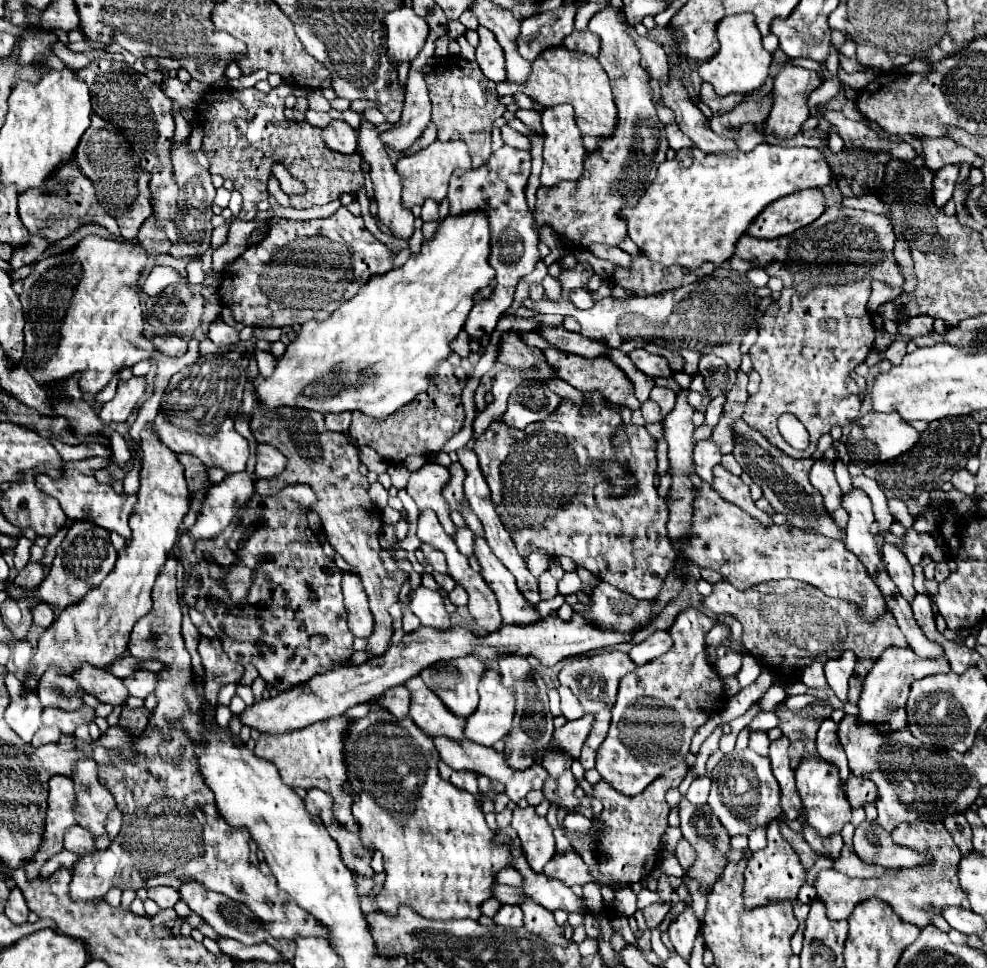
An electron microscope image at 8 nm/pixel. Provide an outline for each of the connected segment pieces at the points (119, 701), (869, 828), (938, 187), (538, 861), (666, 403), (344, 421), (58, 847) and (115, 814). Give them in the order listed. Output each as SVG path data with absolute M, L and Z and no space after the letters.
M81 663L77 667L77 671L73 671L71 675L77 683L81 683L81 687L89 693L95 695L101 703L109 703L109 705L123 705L127 699L127 689L123 685L123 679L115 677L113 673L93 667L91 663Z
M865 821L859 829L855 829L853 847L863 863L879 865L885 869L911 867L931 859L931 855L919 855L915 851L895 845L877 821Z
M945 165L943 169L935 171L935 179L933 179L933 201L937 205L943 207L951 199L957 177L959 177L959 165Z
M535 807L527 809L513 809L513 821L511 827L517 831L521 839L521 849L535 873L541 873L545 863L555 853L555 837L553 829L549 827L545 817L539 817L535 813Z
M653 387L651 391L651 399L661 407L661 411L665 411L665 415L673 409L675 403L675 393L667 387Z
M343 411L343 413L327 413L325 415L325 425L331 431L341 431L345 433L351 425L351 411Z
M53 775L53 779L49 781L49 809L45 819L45 839L41 851L33 857L29 865L25 865L29 877L37 877L43 863L51 855L63 851L63 835L67 833L67 829L77 825L75 807L77 807L77 791L73 779L65 775Z
M113 809L109 813L109 819L107 819L107 835L109 837L115 837L121 829L121 823L123 823L123 813L119 809Z

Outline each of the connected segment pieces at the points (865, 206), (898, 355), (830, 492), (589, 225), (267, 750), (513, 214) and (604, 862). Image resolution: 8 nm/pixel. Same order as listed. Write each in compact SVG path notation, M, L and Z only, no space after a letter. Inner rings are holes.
M865 193L865 195L859 195L859 197L845 197L841 201L841 205L871 211L871 213L885 213L885 205L879 201L879 197L875 193Z
M897 339L891 347L887 347L887 349L885 349L885 357L887 357L893 365L899 365L899 363L903 361L905 353L907 353L907 343L905 343L905 341L901 341L901 339Z
M815 459L813 465L811 465L811 471L809 471L809 481L825 497L825 509L829 509L833 519L837 519L837 525L841 529L845 529L847 511L841 507L843 491L839 487L837 479L835 479L833 463L825 463L823 459Z
M611 5L597 11L589 21L589 31L593 31L601 39L601 51L597 59L611 79L619 111L617 131L609 139L601 139L601 149L595 155L587 157L583 175L577 181L563 181L563 185L555 187L541 185L537 189L537 221L541 225L551 225L551 229L561 239L565 239L567 235L567 241L571 241L583 251L589 251L593 243L619 245L621 241L625 241L625 237L619 237L627 231L625 223L621 223L619 219L619 211L637 203L645 187L655 179L657 167L665 161L665 153L669 149L665 125L659 125L653 91L649 87L647 73L639 65L641 53L633 43L629 29L631 25L627 23L625 11ZM597 233L603 233L607 237L597 237Z
M327 719L285 735L261 735L255 745L255 751L257 751L255 755L267 761L273 761L285 785L303 787L303 789L317 787L329 793L335 801L333 811L337 815L337 821L345 823L349 831L357 833L357 823L353 823L353 815L351 815L351 797L343 791L343 783L347 781L343 755L341 755L341 739L343 739L345 727L349 727L347 719Z
M503 145L491 153L489 163L477 169L469 169L469 171L457 169L451 175L449 193L447 193L451 213L465 213L465 211L475 211L475 209L487 211L489 227L491 227L491 243L493 243L493 251L489 259L491 259L493 269L497 271L495 275L497 285L493 289L491 299L475 303L473 311L469 311L469 317L463 327L463 331L469 335L469 341L481 343L485 335L495 331L499 317L513 301L519 279L523 275L529 275L535 269L537 261L541 259L537 251L539 239L535 231L531 229L533 217L525 201L525 185L527 185L529 173L531 173L531 153Z
M669 773L669 777L655 779L643 793L635 797L627 797L619 791L615 791L607 781L599 781L595 789L595 797L603 803L603 813L599 819L605 823L605 831L599 835L597 843L597 859L599 859L599 871L601 879L599 885L609 887L621 887L631 885L635 881L643 881L647 875L651 875L657 867L657 857L661 853L661 837L667 829L667 815L669 805L665 803L665 791L673 785L679 785L679 773Z

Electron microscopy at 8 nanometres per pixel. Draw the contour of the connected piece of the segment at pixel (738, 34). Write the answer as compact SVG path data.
M733 15L725 17L717 23L715 35L719 41L719 51L699 65L699 75L703 81L711 83L717 95L729 95L729 93L747 93L757 89L769 73L771 55L761 45L761 33L757 31L753 23L753 15Z

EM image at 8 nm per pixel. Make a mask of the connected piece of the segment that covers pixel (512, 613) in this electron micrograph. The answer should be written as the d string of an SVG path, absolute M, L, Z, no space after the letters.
M475 537L475 557L479 561L485 583L493 589L497 597L503 623L525 625L533 623L533 619L539 619L539 615L533 611L533 605L521 599L513 575L509 575L507 567L503 567L501 561L493 555L485 537Z

